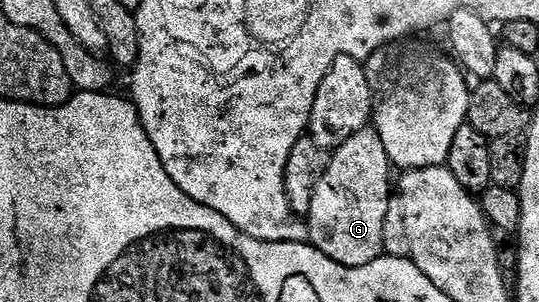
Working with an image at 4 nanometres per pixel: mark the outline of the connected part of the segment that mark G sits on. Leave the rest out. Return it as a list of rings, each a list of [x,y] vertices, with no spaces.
[[[367,128],[356,132],[356,136],[344,140],[344,144],[330,154],[328,168],[324,172],[320,184],[316,184],[312,208],[308,215],[309,245],[324,252],[324,256],[336,260],[336,264],[352,268],[372,264],[372,260],[383,257],[384,220],[388,216],[388,210],[392,207],[390,173],[392,173],[390,157],[388,152],[384,152],[384,140],[380,140],[377,130]]]

